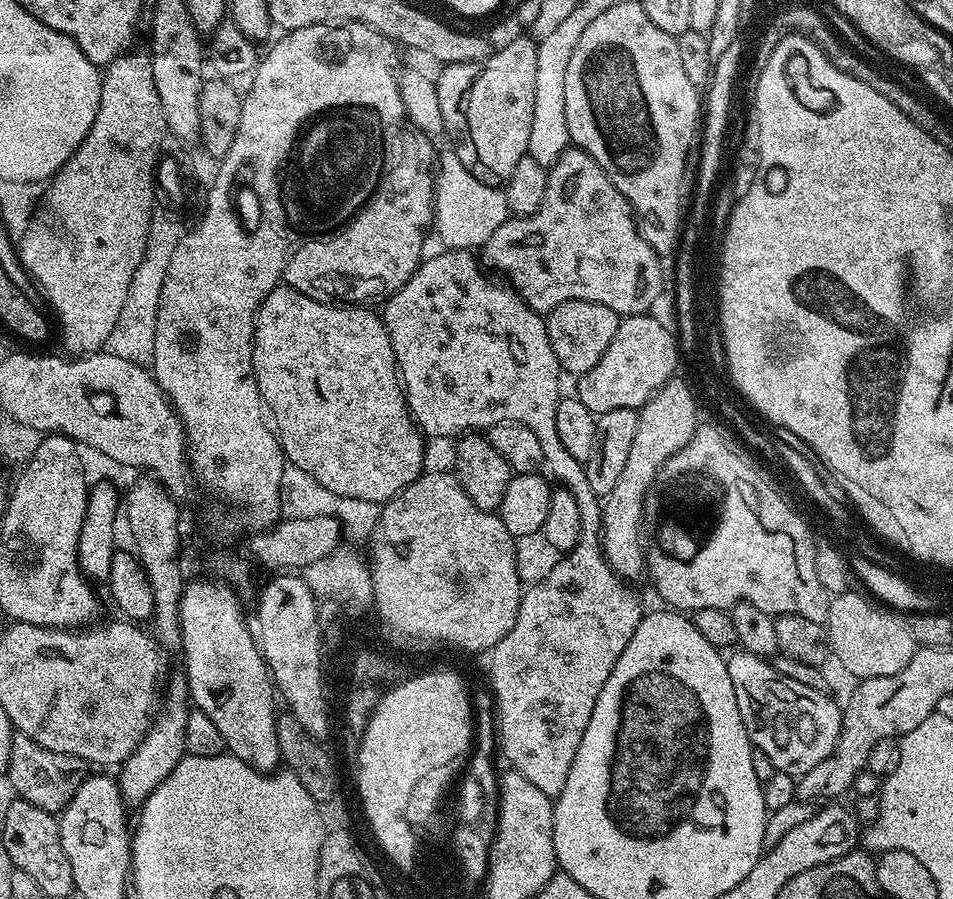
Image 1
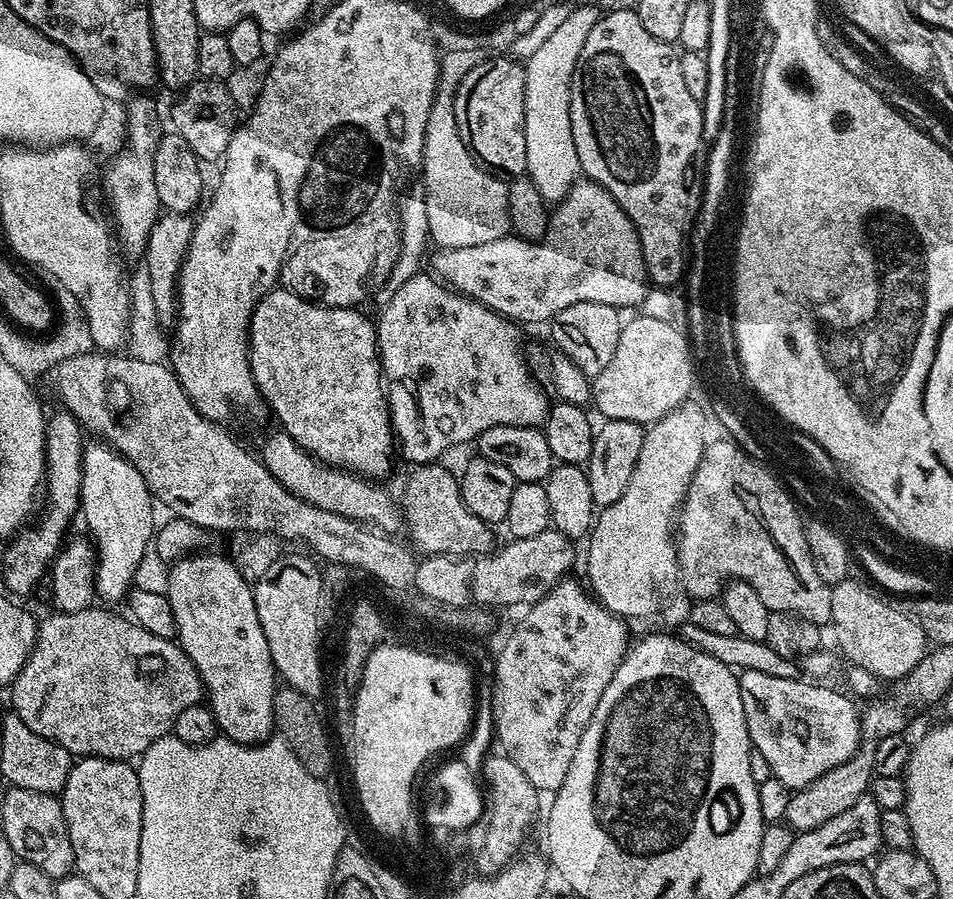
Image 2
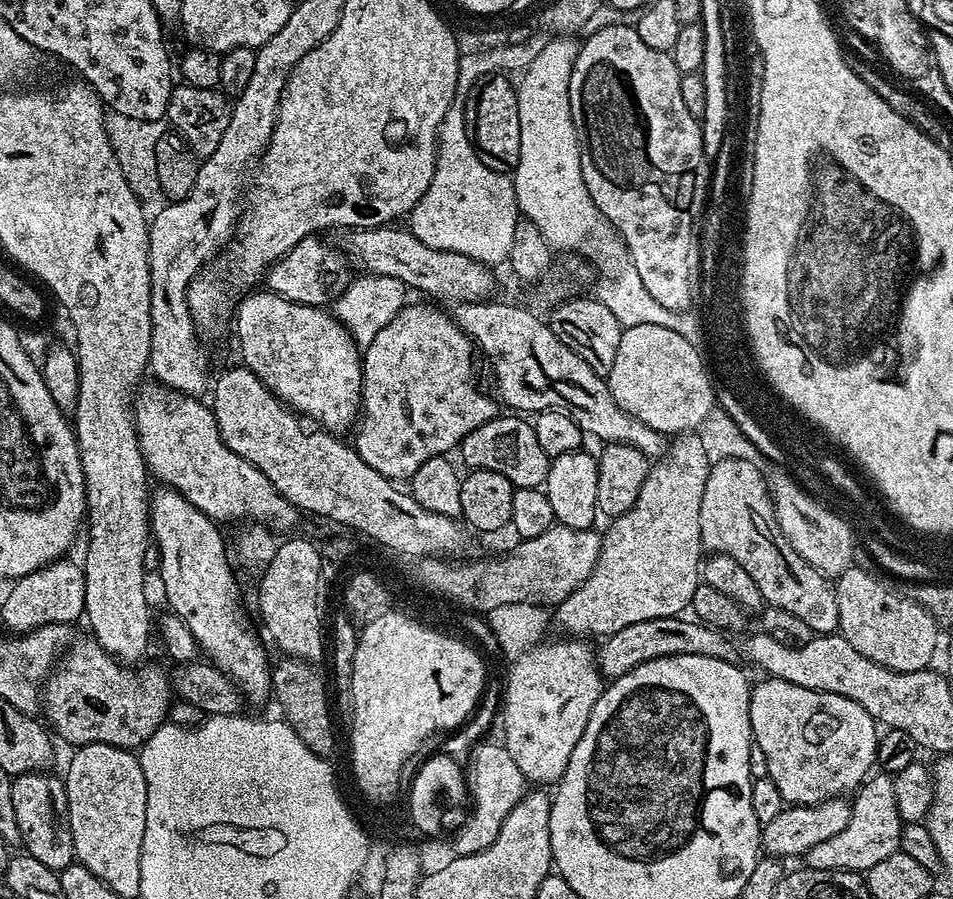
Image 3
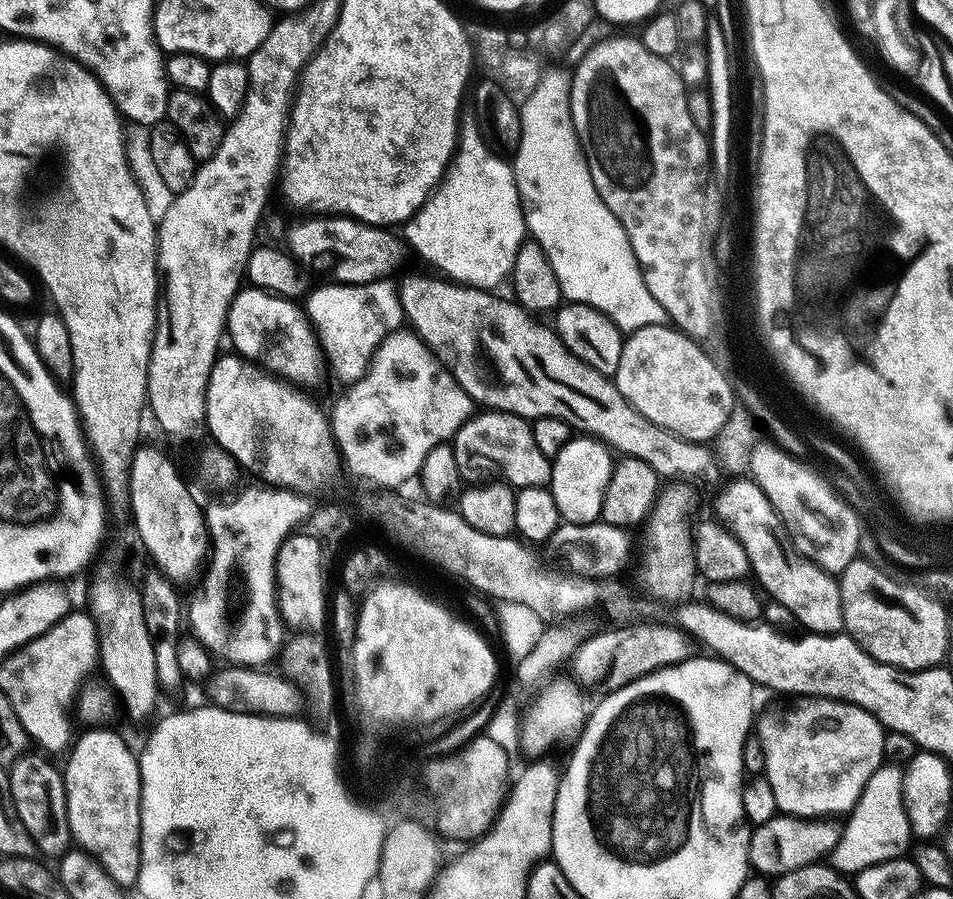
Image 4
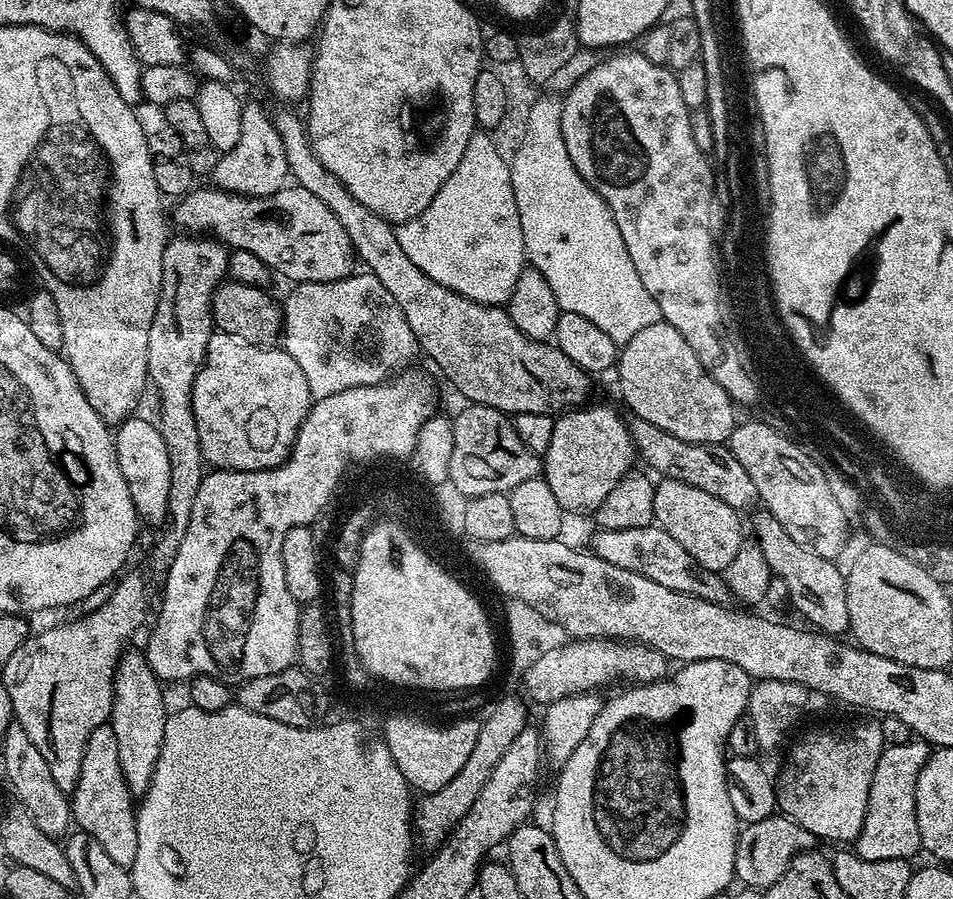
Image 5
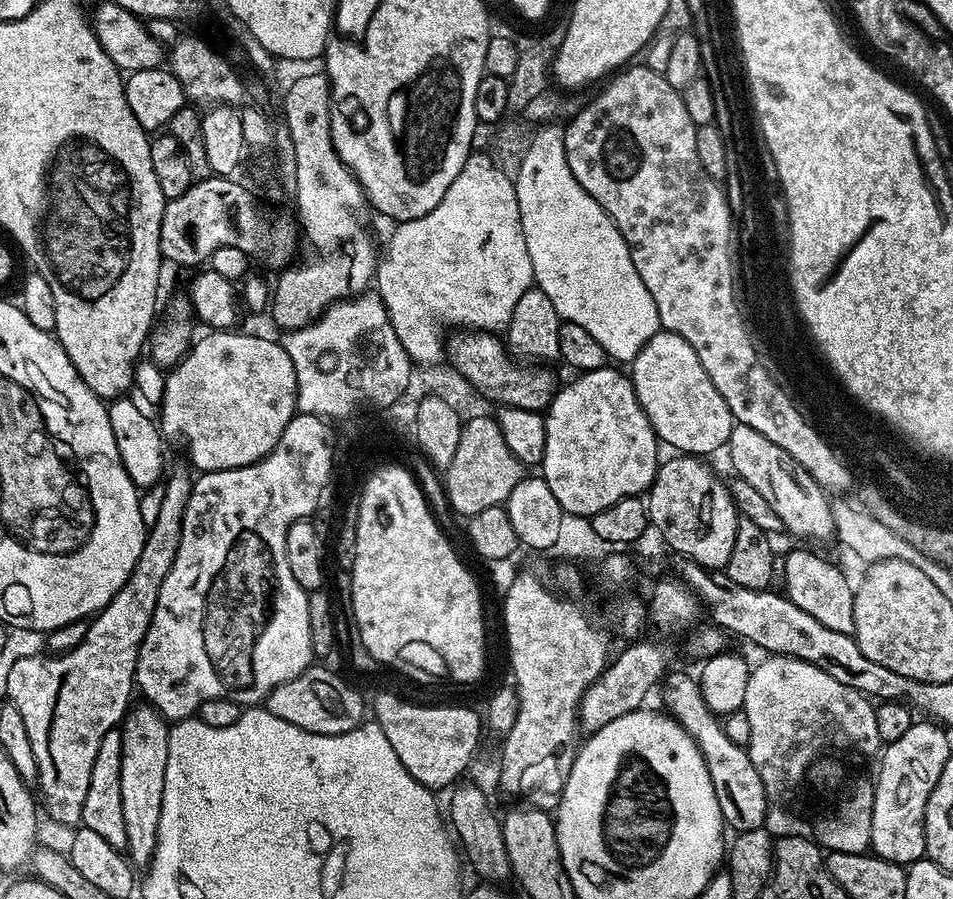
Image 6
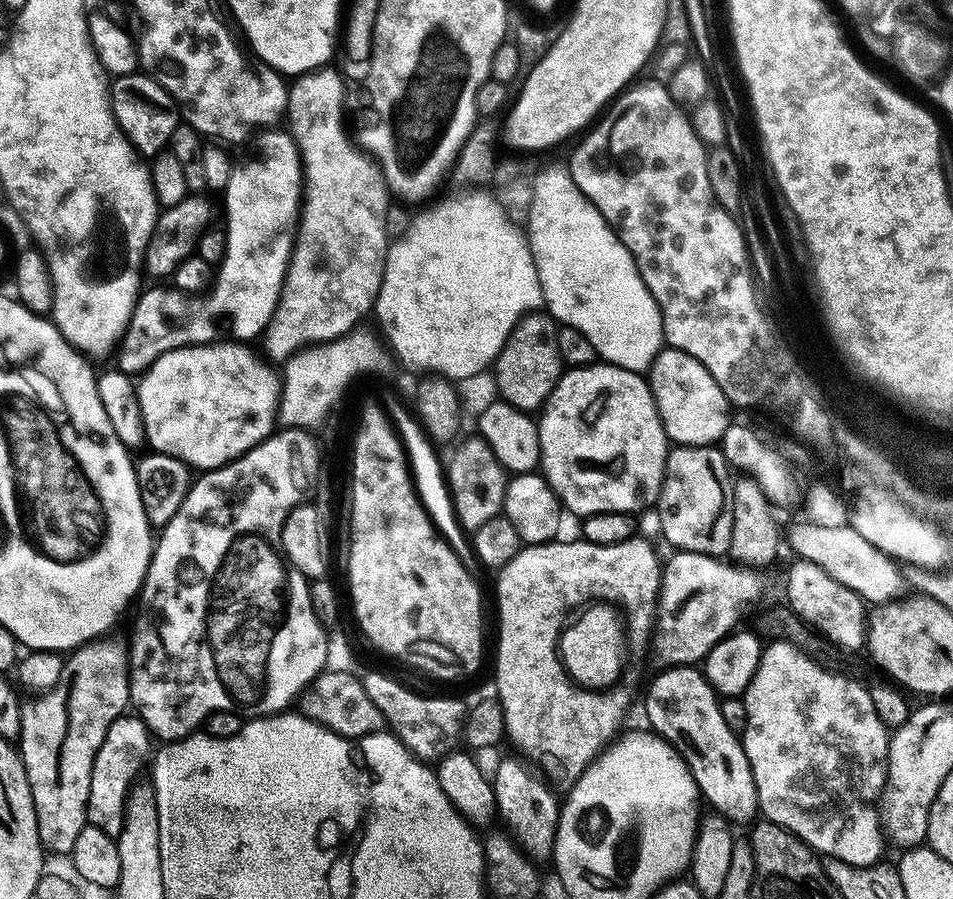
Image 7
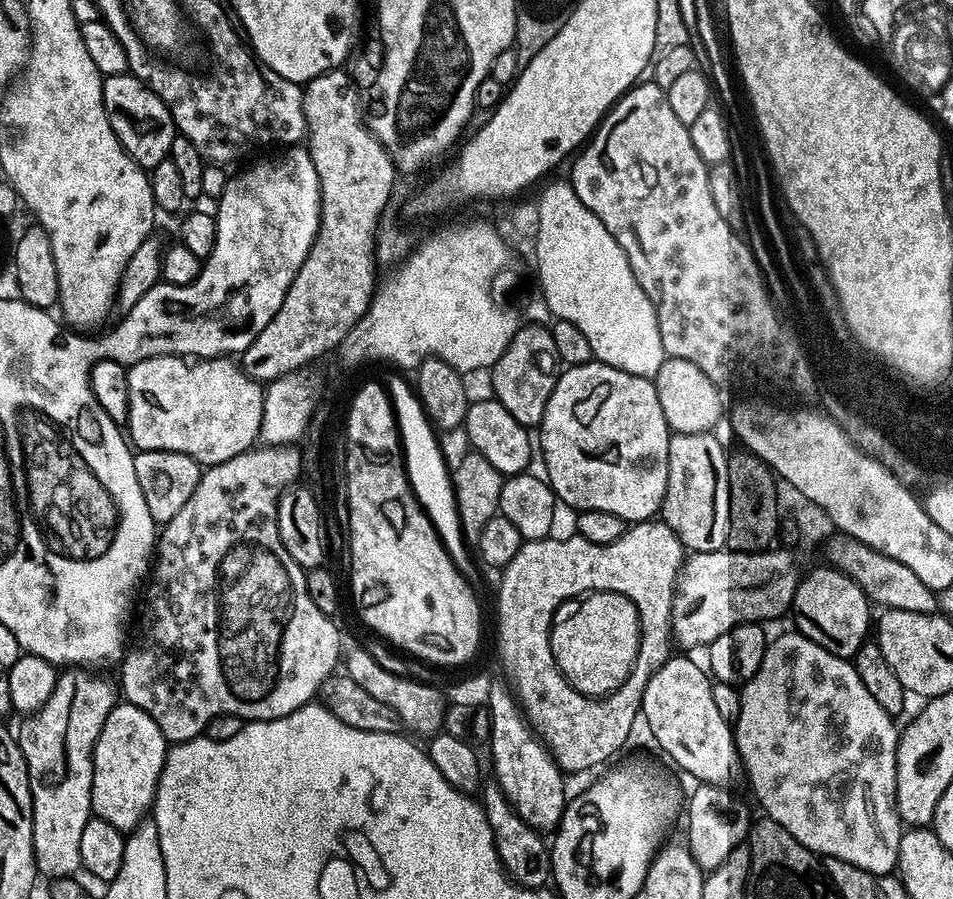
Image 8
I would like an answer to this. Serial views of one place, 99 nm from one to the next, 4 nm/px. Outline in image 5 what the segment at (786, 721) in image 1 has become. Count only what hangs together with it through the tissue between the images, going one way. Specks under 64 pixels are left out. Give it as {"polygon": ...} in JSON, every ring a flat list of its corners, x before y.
{"polygon":[[879,723,856,724,852,732,808,732,792,748,780,780,776,784,776,802,779,811,798,826,810,830,817,841,848,840,854,842,860,837,866,818,866,806,870,798,870,782,874,778,874,766,883,754,886,745]]}

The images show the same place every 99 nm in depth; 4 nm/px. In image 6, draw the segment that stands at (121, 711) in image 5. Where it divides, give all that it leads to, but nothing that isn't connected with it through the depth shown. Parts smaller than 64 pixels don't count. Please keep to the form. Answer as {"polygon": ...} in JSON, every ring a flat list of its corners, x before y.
{"polygon":[[141,703,141,708,137,706,129,707,119,729,122,738,122,766,120,767,120,785,122,786,122,818,126,818,126,849,133,865,147,865,151,861,156,849,156,834,158,832,158,822,162,814,162,794,164,793,164,783,166,782,166,758,168,757,168,729,169,721,165,720,151,704]]}

